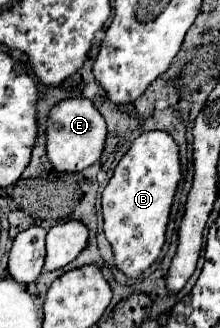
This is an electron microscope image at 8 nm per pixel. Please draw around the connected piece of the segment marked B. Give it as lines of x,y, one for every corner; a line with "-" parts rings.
153,130
133,142
101,192
103,232
113,248
115,268
127,278
139,278
157,260
165,242
165,228
179,178
181,164
177,144
167,132

